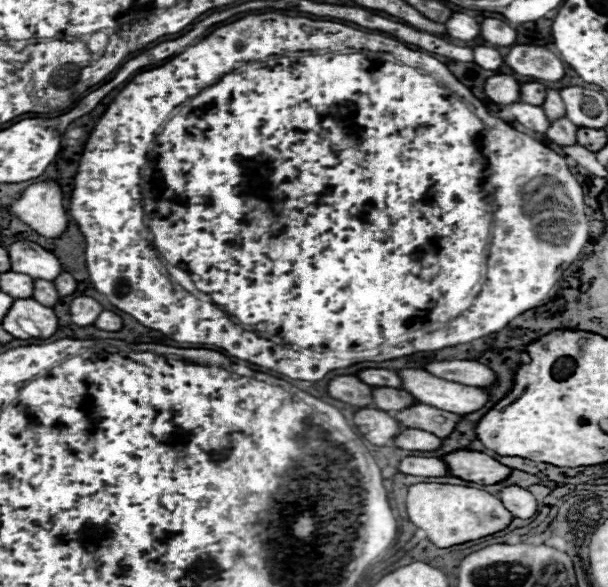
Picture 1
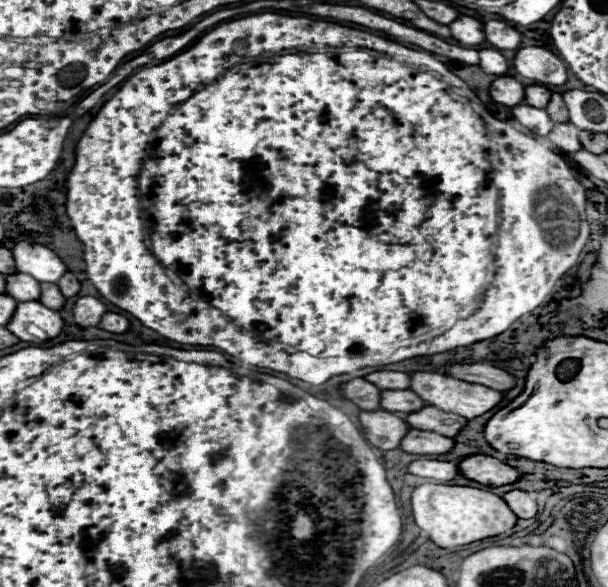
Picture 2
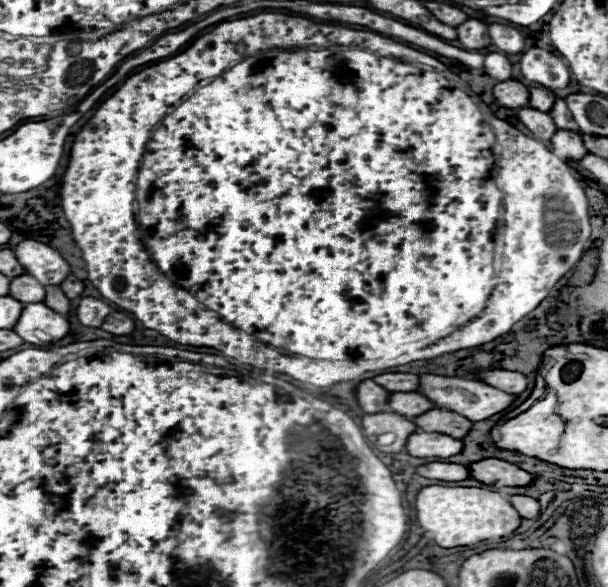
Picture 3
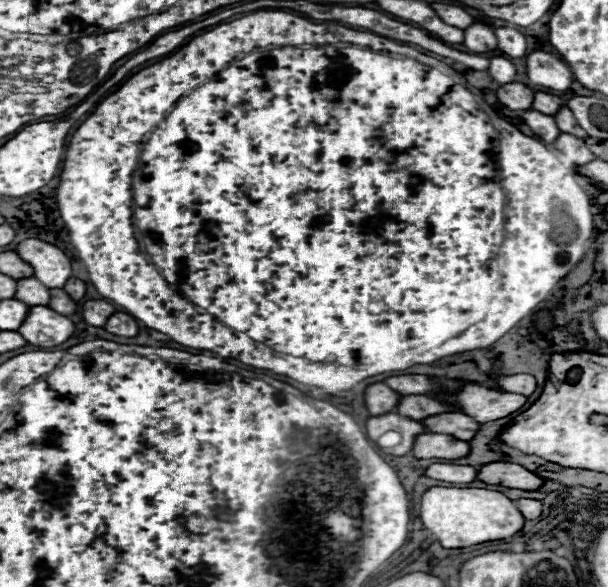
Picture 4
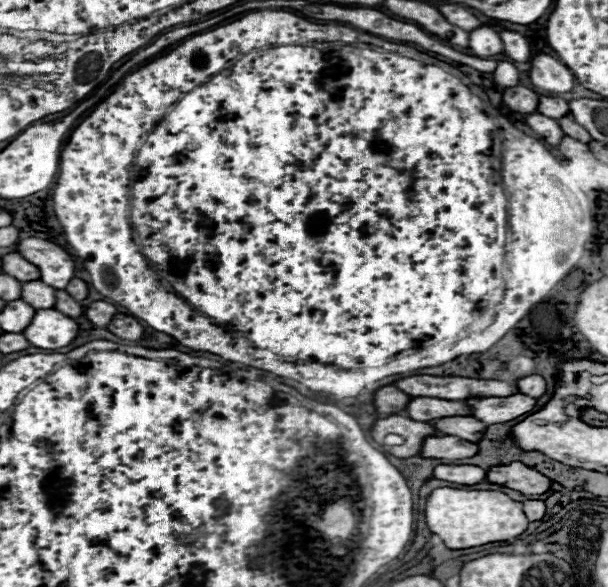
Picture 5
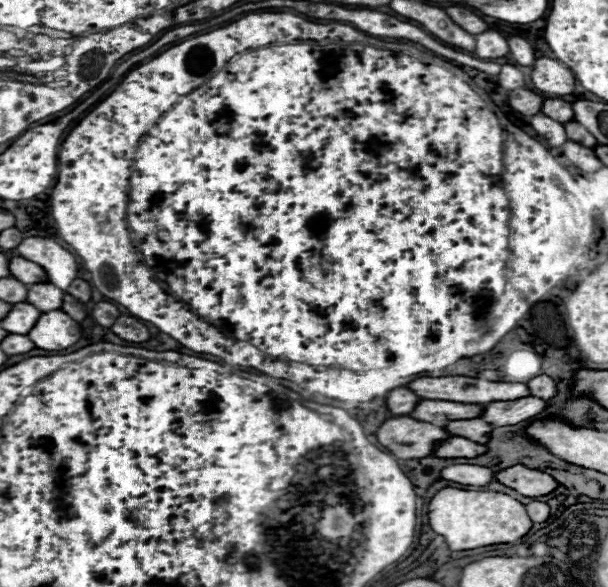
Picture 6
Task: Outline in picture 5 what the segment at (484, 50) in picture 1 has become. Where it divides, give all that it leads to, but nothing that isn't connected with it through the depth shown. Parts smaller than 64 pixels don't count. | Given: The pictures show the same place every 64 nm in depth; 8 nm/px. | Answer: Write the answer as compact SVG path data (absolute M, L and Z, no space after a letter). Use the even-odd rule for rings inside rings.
M498 62L496 72L494 72L494 80L502 88L512 88L512 86L520 84L520 74L518 74L514 64L510 64L510 62Z

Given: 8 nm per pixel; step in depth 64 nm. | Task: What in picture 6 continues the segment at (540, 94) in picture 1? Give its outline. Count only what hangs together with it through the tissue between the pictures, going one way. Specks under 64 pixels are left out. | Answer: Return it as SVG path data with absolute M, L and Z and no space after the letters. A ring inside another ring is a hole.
M556 98L556 100L544 100L542 114L548 116L548 118L552 118L552 120L556 120L556 122L562 122L562 124L574 120L572 104L566 102L566 100L560 100L560 98Z

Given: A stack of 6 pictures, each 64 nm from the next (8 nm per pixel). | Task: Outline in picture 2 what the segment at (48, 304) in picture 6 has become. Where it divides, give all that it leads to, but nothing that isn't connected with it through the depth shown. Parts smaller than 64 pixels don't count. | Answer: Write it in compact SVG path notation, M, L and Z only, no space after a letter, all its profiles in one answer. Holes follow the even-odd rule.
M18 272L6 276L6 294L18 302L40 300L40 284L34 278L28 278L28 274Z

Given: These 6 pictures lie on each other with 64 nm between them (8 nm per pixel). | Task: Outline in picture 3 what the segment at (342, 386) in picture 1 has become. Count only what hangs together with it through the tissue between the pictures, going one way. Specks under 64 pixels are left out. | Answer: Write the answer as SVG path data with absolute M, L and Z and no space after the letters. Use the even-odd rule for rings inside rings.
M364 380L358 384L356 388L356 396L358 396L358 404L366 414L376 414L376 412L384 412L388 410L388 396L390 392L384 390L380 384L376 384L374 380Z

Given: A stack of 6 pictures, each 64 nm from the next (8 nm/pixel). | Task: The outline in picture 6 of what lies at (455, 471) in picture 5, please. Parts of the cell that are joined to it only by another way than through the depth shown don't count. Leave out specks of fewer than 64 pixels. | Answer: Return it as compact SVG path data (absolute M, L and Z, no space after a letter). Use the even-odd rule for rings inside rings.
M456 464L448 466L440 474L444 480L452 480L458 484L470 484L470 486L486 486L494 480L494 472L486 466L472 466L472 464Z

